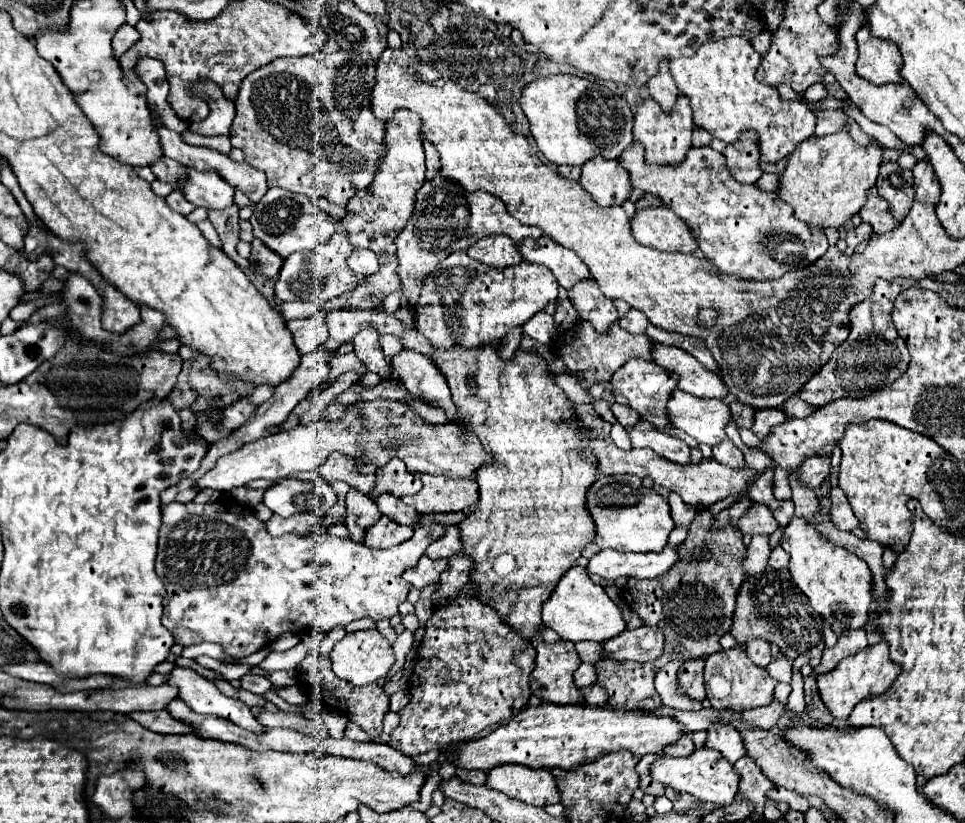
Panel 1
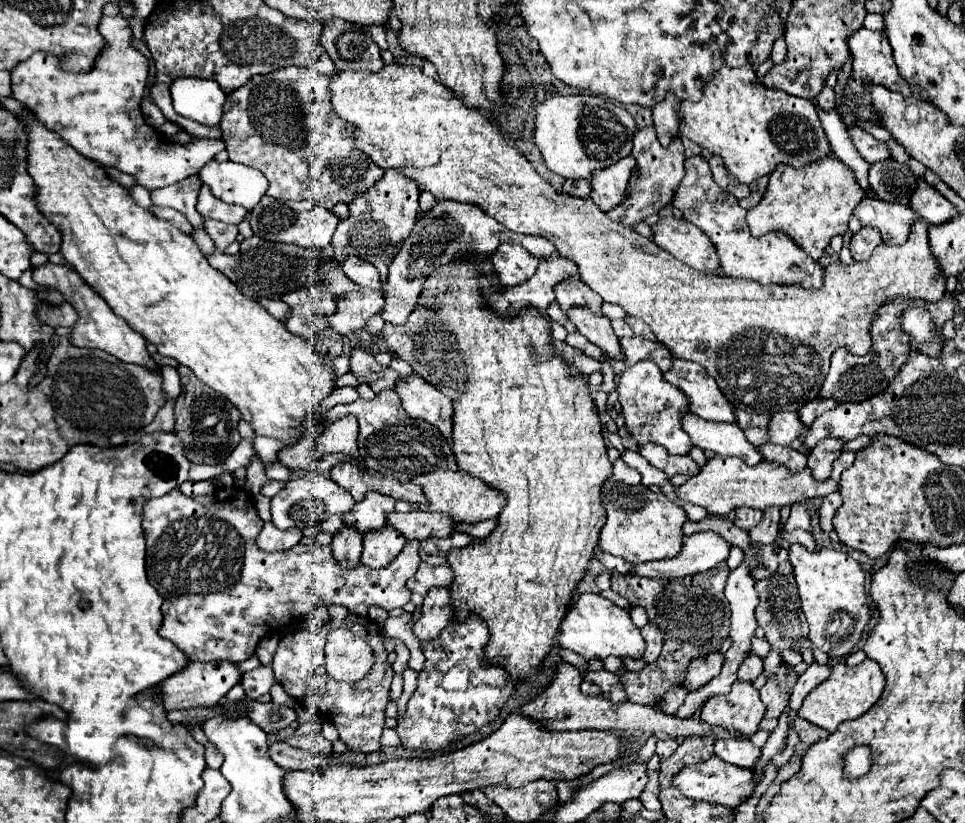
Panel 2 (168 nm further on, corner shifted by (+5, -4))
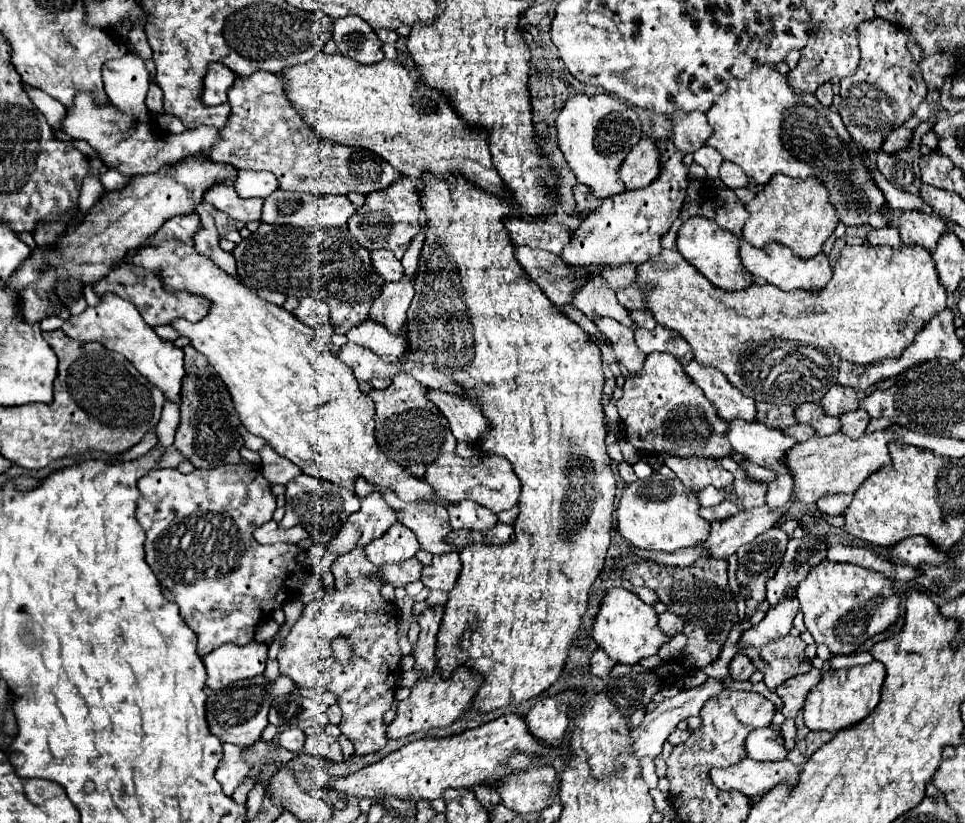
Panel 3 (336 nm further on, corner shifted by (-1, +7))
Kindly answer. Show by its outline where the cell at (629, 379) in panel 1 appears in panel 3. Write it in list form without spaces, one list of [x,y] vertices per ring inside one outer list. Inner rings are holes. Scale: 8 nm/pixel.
[[[651,353],[639,377],[627,377],[623,397],[617,401],[625,439],[641,455],[675,455],[675,457],[711,457],[733,455],[727,441],[729,423],[717,415],[715,405],[687,377],[685,369],[669,353]]]

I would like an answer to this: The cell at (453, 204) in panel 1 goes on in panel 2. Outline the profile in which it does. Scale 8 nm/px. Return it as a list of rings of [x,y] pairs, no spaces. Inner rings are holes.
[[[443,200],[437,202],[431,210],[419,212],[409,238],[405,238],[397,246],[397,254],[389,266],[389,280],[385,284],[387,302],[381,312],[381,318],[391,324],[403,324],[407,316],[413,312],[427,276],[435,268],[449,264],[449,260],[453,262],[465,256],[489,256],[493,250],[497,250],[501,242],[521,244],[537,258],[549,258],[555,250],[547,238],[527,236],[527,234],[517,234],[507,230],[503,224],[499,224],[487,212],[483,212],[483,208],[477,204]]]

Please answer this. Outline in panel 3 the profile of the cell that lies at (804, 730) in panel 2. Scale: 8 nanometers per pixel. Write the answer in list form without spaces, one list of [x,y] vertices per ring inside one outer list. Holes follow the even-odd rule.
[[[809,731],[809,735],[807,735],[807,753],[805,753],[805,759],[809,759],[813,753],[815,753],[815,749],[819,749],[823,743],[827,743],[827,741],[831,741],[831,733],[827,733],[827,731]]]

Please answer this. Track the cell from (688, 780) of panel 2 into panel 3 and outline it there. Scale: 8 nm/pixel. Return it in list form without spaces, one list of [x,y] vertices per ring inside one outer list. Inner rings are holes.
[[[745,757],[727,769],[713,769],[711,781],[723,791],[739,791],[755,799],[779,783],[795,787],[799,783],[799,773],[801,769],[791,761],[761,763]]]

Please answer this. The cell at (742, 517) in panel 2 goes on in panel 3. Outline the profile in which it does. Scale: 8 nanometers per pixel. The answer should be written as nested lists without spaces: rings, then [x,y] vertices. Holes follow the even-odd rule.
[[[723,457],[723,459],[719,459],[719,463],[721,463],[727,471],[731,471],[731,473],[735,475],[733,487],[735,487],[735,493],[737,493],[737,497],[739,497],[739,503],[741,503],[745,509],[749,509],[749,507],[759,507],[759,505],[765,503],[765,493],[767,493],[767,485],[765,485],[765,483],[759,483],[759,481],[749,479],[747,473],[739,467],[739,463],[737,463],[735,459],[731,459],[731,457],[727,457],[727,459]]]

